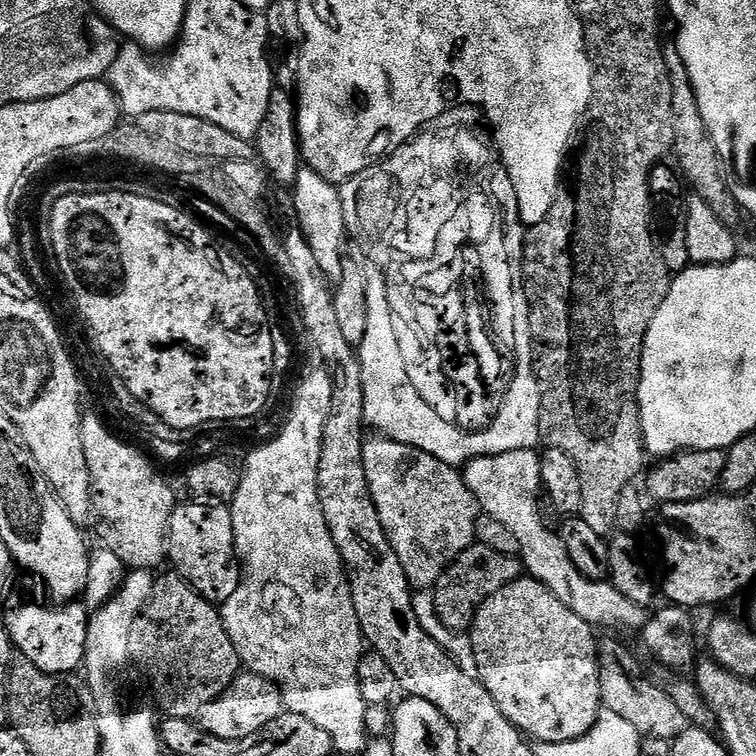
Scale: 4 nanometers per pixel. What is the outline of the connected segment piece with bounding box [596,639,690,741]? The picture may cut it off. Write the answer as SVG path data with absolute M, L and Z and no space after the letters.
M618 640L599 641L596 649L598 670L600 671L600 702L607 711L618 714L625 722L630 722L634 730L638 730L644 738L662 738L675 740L677 736L690 726L686 714L678 710L674 698L664 692L663 687L655 684L644 673L642 665L636 661L636 656Z

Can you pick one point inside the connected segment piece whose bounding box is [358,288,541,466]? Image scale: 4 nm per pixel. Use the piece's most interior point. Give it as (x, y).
(394, 405)

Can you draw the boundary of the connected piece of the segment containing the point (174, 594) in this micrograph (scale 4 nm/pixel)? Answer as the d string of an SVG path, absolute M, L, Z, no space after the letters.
M157 575L150 596L134 620L130 631L129 661L144 675L156 704L165 713L165 717L174 720L195 721L200 711L228 689L230 682L240 675L242 665L230 634L226 634L224 619L220 617L220 608L202 598L181 576Z

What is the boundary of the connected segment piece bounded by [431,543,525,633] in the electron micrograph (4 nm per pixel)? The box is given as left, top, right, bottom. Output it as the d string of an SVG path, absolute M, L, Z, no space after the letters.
M475 543L444 571L442 578L438 578L431 593L438 618L452 631L463 633L471 629L476 612L482 602L490 598L490 594L498 594L502 586L510 586L510 582L519 580L524 575L523 563L517 557L498 554L498 550L490 550L490 546Z

